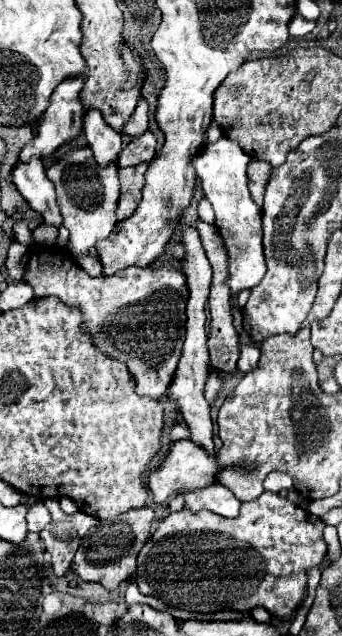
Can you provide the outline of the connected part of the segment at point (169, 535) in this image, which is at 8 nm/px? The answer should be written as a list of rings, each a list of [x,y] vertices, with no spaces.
[[[264,492],[258,500],[254,502],[244,502],[242,504],[242,512],[238,518],[224,518],[218,514],[212,514],[208,510],[200,510],[200,512],[190,512],[190,510],[180,510],[180,512],[172,512],[168,514],[158,530],[150,536],[150,540],[144,544],[140,556],[138,556],[138,570],[136,570],[136,584],[138,590],[146,596],[154,596],[158,600],[162,600],[164,604],[172,606],[172,608],[180,608],[180,610],[190,610],[190,612],[218,612],[218,610],[252,610],[256,606],[266,608],[274,618],[278,620],[288,620],[292,616],[292,612],[298,608],[298,604],[304,600],[306,594],[306,586],[308,586],[308,570],[316,568],[324,556],[326,556],[326,542],[322,538],[322,530],[324,530],[324,522],[318,516],[312,516],[310,512],[302,510],[300,506],[292,504],[290,500],[282,498],[280,494],[274,492]]]

